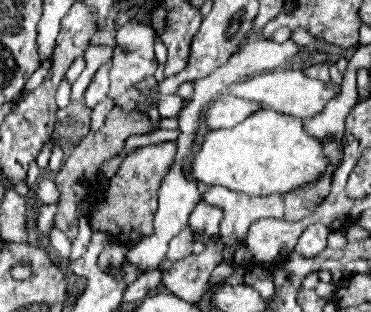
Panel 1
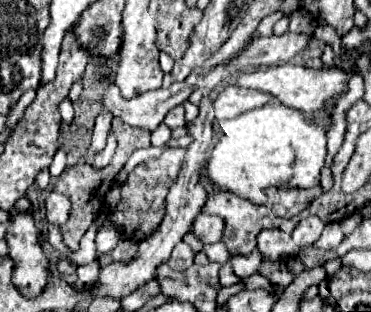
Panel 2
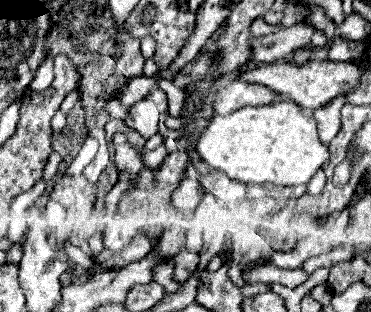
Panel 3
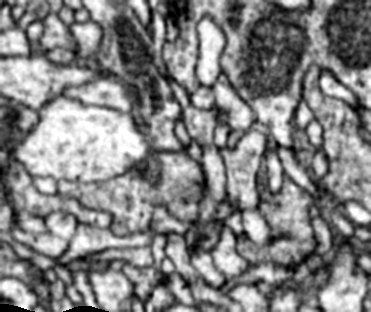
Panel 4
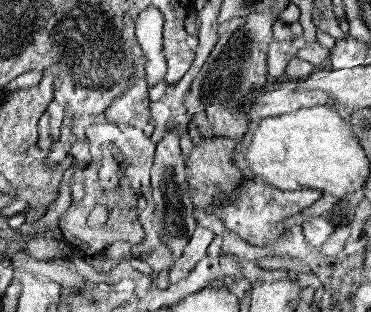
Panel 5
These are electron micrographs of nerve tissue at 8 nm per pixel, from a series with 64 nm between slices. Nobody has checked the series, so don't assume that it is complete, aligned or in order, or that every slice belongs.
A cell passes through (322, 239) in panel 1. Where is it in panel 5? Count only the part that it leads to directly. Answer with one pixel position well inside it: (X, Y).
(318, 230)

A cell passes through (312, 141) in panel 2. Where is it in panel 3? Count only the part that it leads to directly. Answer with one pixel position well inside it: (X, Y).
(279, 144)

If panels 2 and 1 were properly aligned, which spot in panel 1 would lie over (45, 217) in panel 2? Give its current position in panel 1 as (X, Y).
(40, 210)

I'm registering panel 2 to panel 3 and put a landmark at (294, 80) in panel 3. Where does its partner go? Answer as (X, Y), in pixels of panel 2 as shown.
(303, 84)

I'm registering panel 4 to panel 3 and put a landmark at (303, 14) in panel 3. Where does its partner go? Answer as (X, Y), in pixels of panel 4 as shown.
(53, 14)

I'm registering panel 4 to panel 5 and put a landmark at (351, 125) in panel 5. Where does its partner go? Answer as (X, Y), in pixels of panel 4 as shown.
(28, 117)

